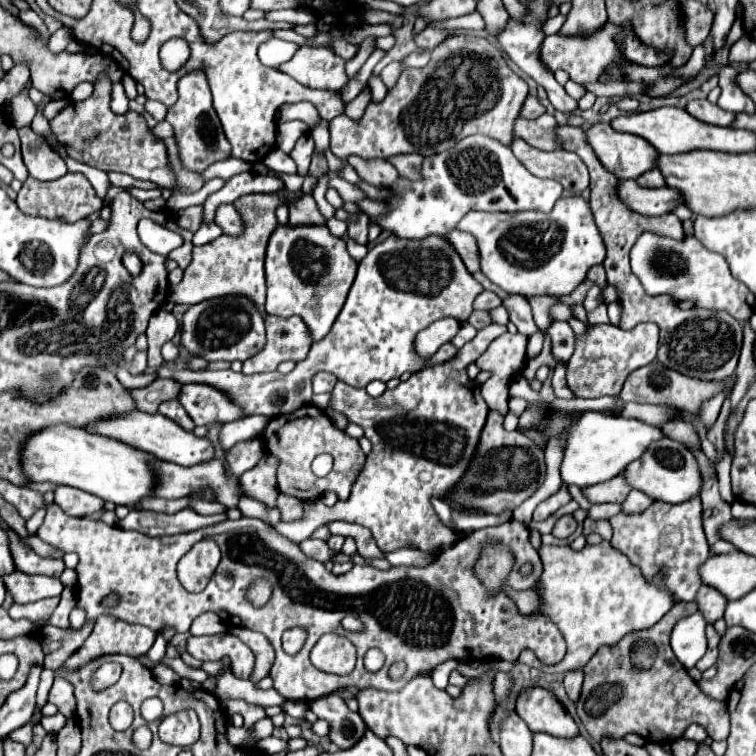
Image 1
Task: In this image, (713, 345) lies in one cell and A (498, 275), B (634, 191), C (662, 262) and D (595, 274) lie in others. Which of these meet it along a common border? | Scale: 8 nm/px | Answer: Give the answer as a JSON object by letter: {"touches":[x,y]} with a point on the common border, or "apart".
{"A":{"touches":[598,231]},"B":{"touches":[632,209]},"C":{"touches":[637,277]},"D":{"touches":[605,273]}}

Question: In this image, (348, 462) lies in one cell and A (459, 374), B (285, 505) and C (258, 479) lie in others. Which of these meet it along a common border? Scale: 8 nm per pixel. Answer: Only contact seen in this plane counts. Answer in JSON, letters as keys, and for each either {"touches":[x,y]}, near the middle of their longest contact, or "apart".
{"A":{"touches":[355,481]},"B":{"touches":[292,496]},"C":{"touches":[275,470]}}

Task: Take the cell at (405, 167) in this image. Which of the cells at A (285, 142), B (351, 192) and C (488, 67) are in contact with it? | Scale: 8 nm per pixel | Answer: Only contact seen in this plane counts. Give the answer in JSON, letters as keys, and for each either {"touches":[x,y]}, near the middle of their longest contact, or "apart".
{"A":"apart","B":"apart","C":{"touches":[407,153]}}

